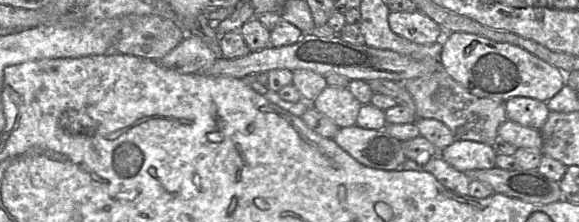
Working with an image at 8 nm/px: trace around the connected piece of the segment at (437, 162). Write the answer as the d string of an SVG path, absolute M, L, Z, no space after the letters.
M439 154L426 163L417 163L406 159L397 170L417 170L431 173L448 190L458 195L469 194L469 176L444 161Z

